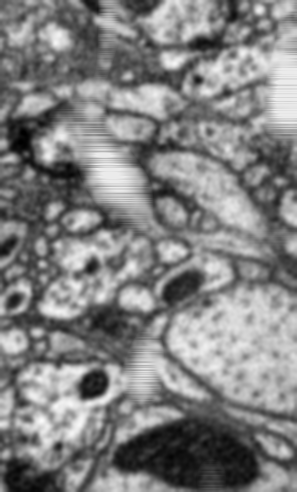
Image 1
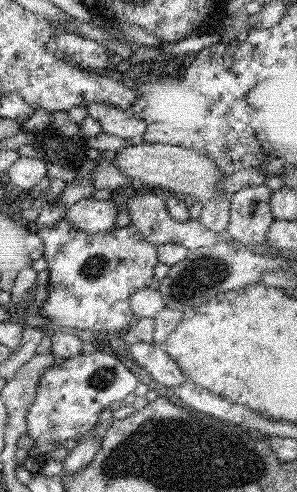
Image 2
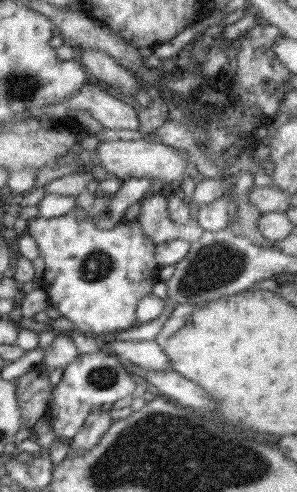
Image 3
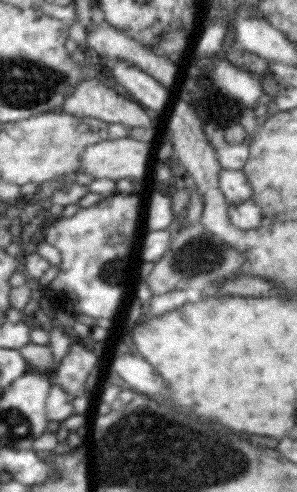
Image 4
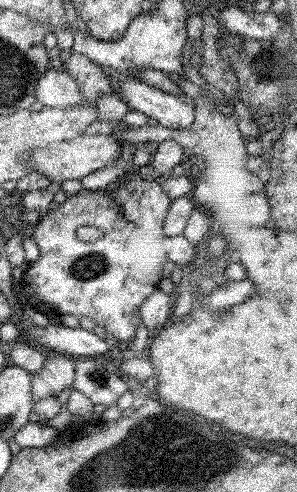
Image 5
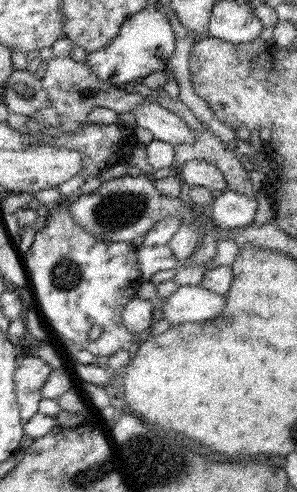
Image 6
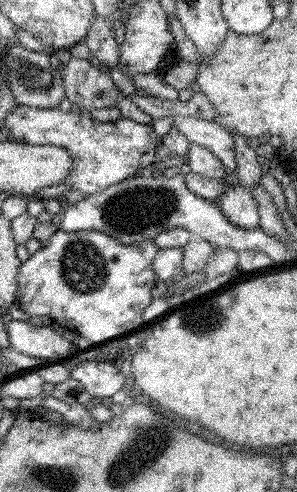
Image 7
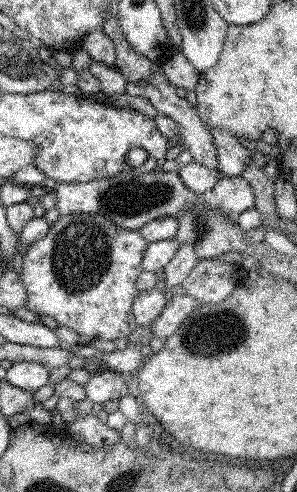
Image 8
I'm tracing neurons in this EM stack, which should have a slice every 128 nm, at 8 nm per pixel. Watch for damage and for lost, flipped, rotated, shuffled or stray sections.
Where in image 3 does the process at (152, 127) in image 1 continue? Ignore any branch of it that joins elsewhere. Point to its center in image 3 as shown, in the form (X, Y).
(112, 113)

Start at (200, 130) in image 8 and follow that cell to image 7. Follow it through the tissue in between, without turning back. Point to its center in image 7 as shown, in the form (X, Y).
(202, 160)

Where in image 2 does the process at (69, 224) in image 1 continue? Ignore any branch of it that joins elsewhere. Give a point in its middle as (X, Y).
(90, 215)

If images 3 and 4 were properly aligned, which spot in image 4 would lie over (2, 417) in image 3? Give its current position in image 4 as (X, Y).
(21, 420)

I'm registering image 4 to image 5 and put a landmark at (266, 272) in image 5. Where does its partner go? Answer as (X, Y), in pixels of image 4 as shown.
(249, 269)

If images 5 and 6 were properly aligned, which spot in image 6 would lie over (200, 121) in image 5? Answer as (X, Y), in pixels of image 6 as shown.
(189, 128)

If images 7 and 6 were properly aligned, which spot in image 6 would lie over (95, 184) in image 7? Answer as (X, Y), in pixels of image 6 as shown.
(76, 180)

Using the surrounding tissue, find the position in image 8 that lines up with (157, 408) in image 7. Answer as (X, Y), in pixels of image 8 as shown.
(162, 420)

